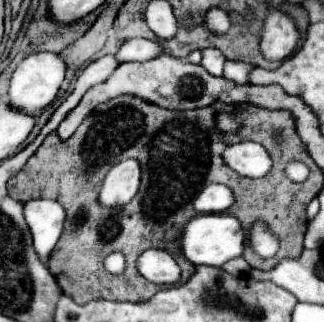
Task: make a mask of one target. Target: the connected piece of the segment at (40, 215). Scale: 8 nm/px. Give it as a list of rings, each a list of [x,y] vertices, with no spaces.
[[[34,199],[24,203],[24,217],[34,237],[34,249],[44,267],[48,267],[52,251],[62,235],[66,213],[56,201]]]

